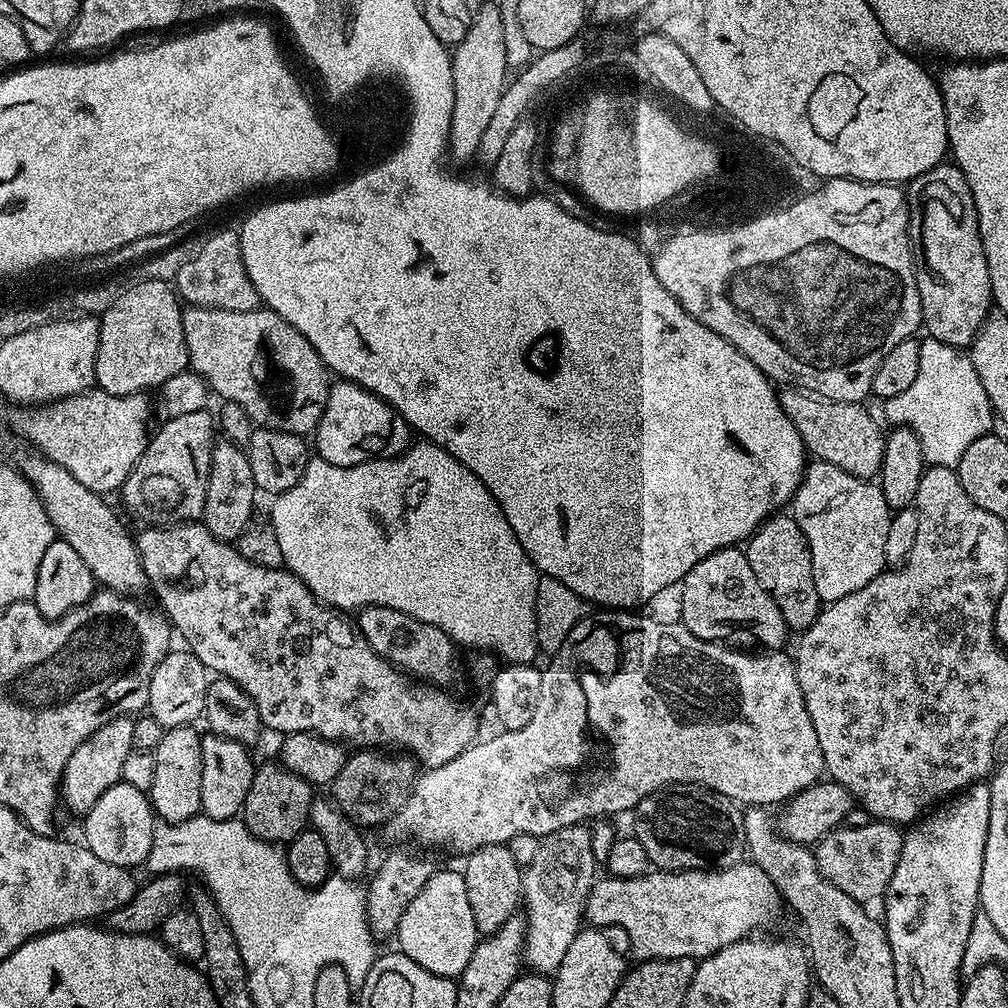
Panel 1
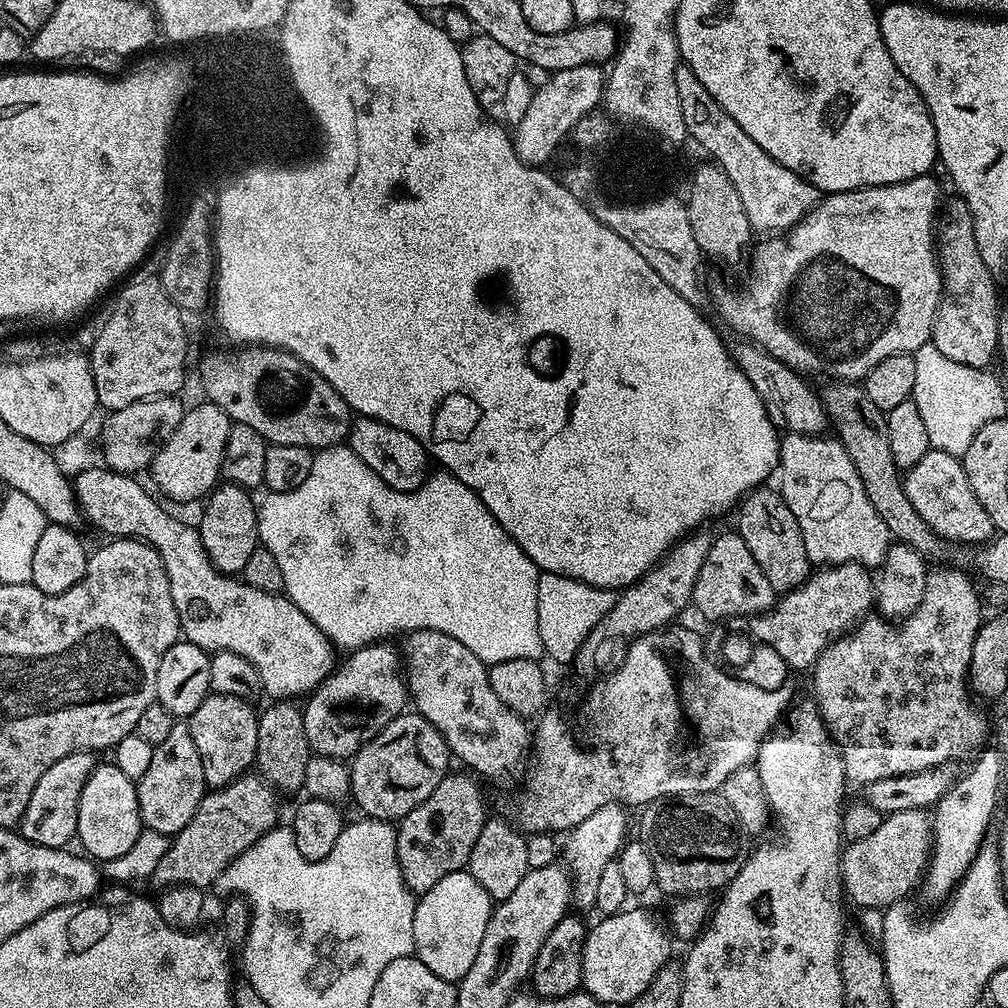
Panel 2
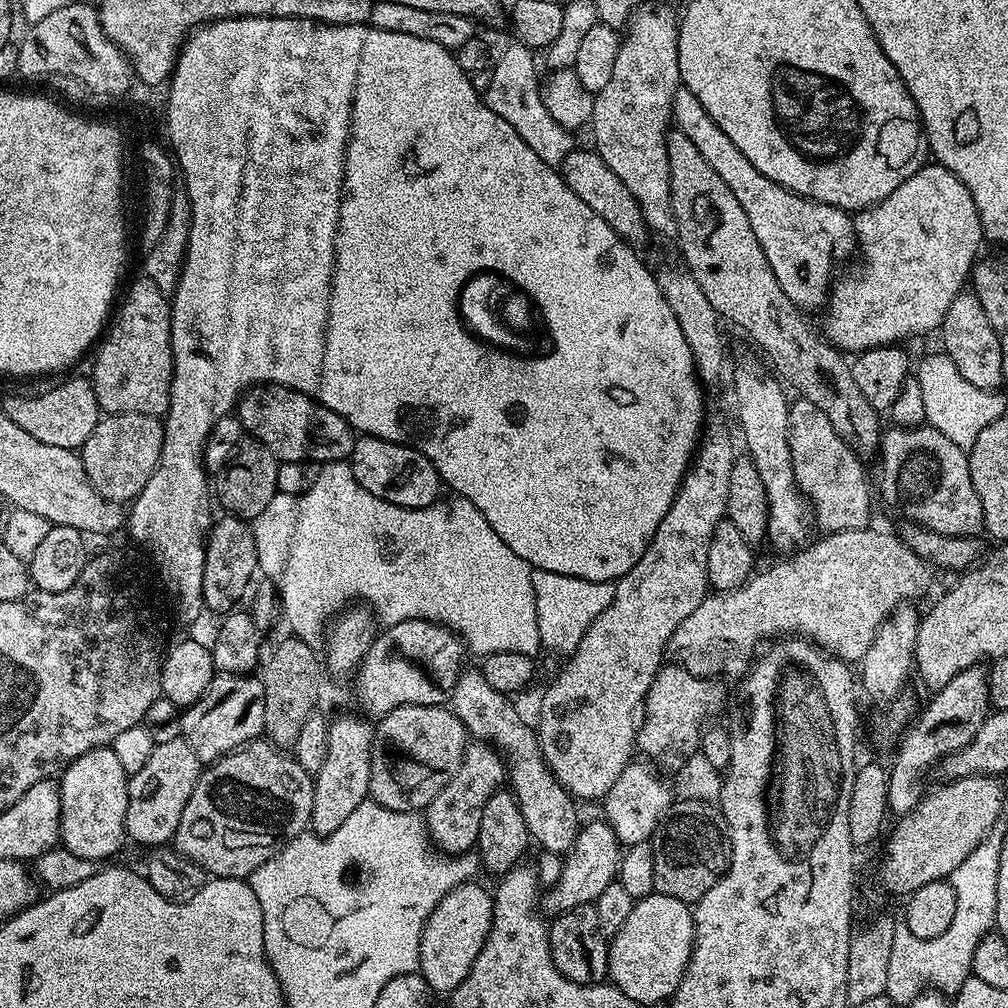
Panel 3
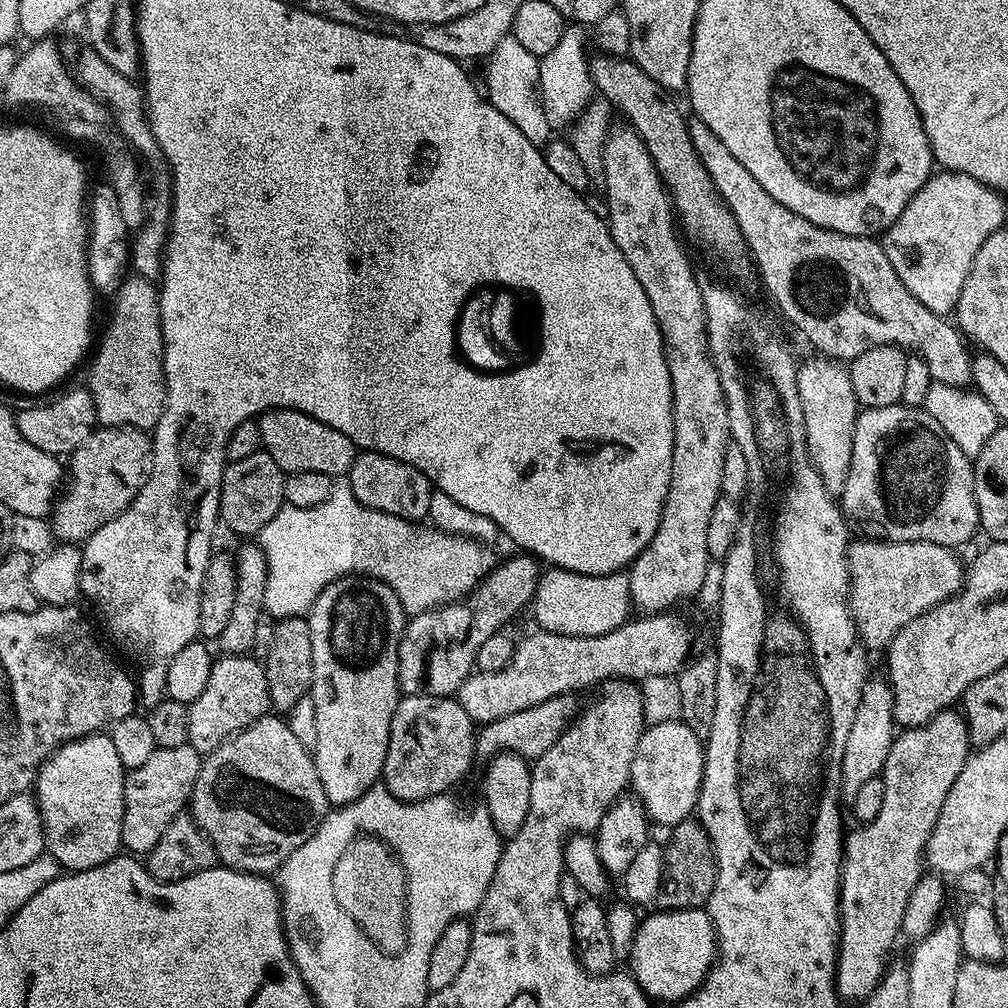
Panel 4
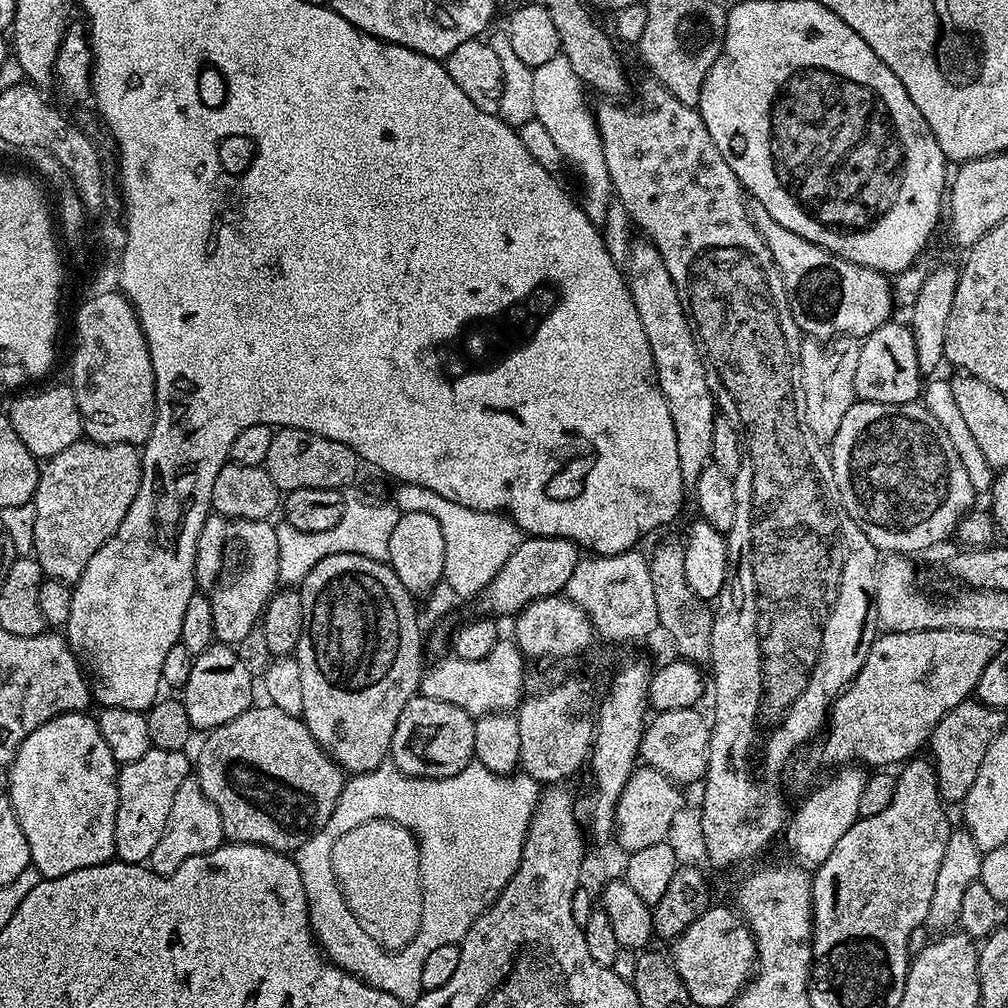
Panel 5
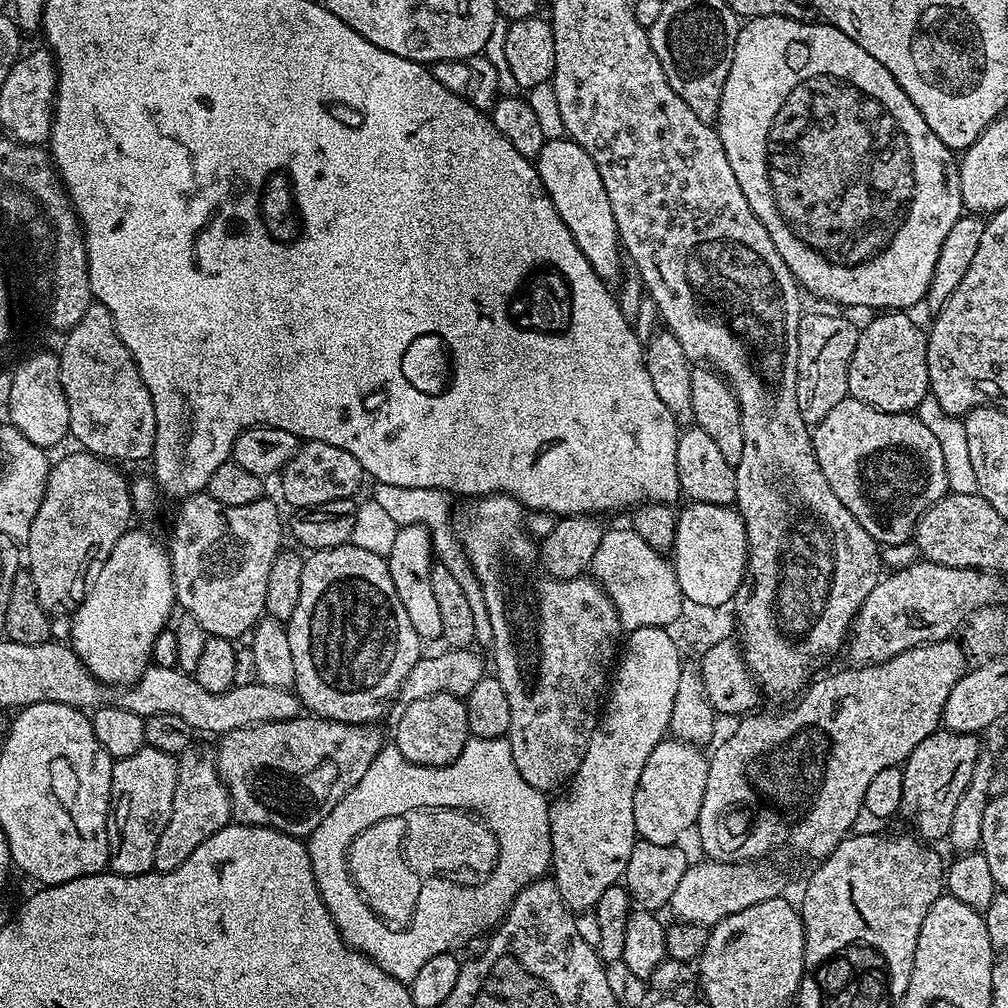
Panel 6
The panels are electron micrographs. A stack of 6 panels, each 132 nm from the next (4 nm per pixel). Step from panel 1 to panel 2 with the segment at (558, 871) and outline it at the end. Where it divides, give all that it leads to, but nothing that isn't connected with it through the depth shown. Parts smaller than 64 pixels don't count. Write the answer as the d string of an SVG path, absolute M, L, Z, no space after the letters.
M622 804L602 806L602 810L594 810L594 814L586 818L586 822L582 822L567 833L568 841L562 844L562 860L564 858L563 863L572 878L575 907L589 909L593 907L602 870L608 863L615 861L620 849L629 839L628 816L624 812L627 811Z

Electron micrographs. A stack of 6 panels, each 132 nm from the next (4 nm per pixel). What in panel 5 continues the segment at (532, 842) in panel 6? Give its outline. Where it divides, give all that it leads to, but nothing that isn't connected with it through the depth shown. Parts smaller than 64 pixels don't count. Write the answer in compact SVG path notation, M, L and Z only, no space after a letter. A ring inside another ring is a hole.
M391 762L380 764L369 772L349 775L344 781L338 806L334 806L334 814L330 814L326 826L318 829L294 853L298 874L302 874L302 886L306 890L308 921L316 943L320 945L324 955L343 972L357 976L378 990L386 990L386 994L392 994L406 1006L412 1005L424 991L422 966L426 966L426 958L430 958L430 953L438 950L438 946L459 945L472 923L500 897L500 891L508 885L510 878L514 878L541 791L538 781L522 770L503 776L494 774L486 770L486 766L475 762L467 764L463 770L450 778L408 776ZM371 820L391 820L409 830L428 828L428 852L426 848L426 855L422 860L426 869L422 885L428 937L425 940L414 939L400 951L388 951L366 934L347 905L346 898L335 880L335 874L332 873L331 855L334 842L353 828Z

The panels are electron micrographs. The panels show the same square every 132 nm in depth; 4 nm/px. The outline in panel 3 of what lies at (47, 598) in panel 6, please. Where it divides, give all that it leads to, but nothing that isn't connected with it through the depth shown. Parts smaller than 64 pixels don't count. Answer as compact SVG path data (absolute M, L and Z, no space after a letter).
M108 414L94 426L90 438L78 455L88 475L88 481L108 500L131 502L146 486L164 441L161 417L150 414Z

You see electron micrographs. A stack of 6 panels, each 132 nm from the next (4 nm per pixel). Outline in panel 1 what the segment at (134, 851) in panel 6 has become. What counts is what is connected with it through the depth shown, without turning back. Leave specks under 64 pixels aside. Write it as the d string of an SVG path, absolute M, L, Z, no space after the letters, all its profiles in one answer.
M195 727L170 728L165 731L162 742L158 742L154 753L154 782L150 793L152 811L160 820L173 824L186 822L186 818L201 815L200 791L202 790L202 746L200 745L201 733L195 732Z

